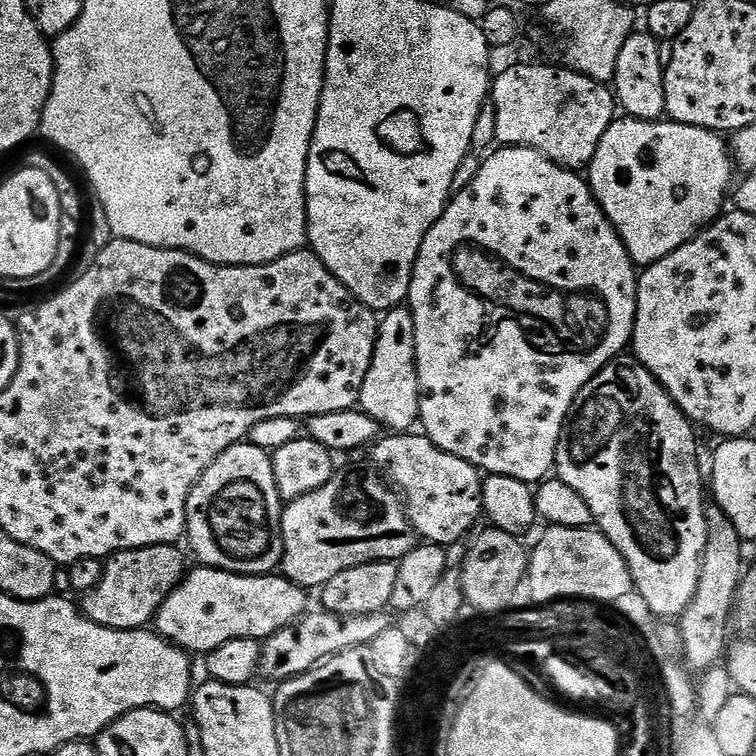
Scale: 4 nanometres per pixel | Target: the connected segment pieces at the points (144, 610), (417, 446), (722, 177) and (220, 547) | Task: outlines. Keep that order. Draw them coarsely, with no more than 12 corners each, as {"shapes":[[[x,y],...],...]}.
{"shapes":[[[176,544],[107,557],[82,611],[147,629],[186,575]],[[427,436],[370,448],[417,537],[453,546],[481,519],[482,473]],[[612,121],[586,169],[633,264],[721,215],[721,133]],[[230,446],[188,495],[205,568],[281,567],[269,449]]]}

